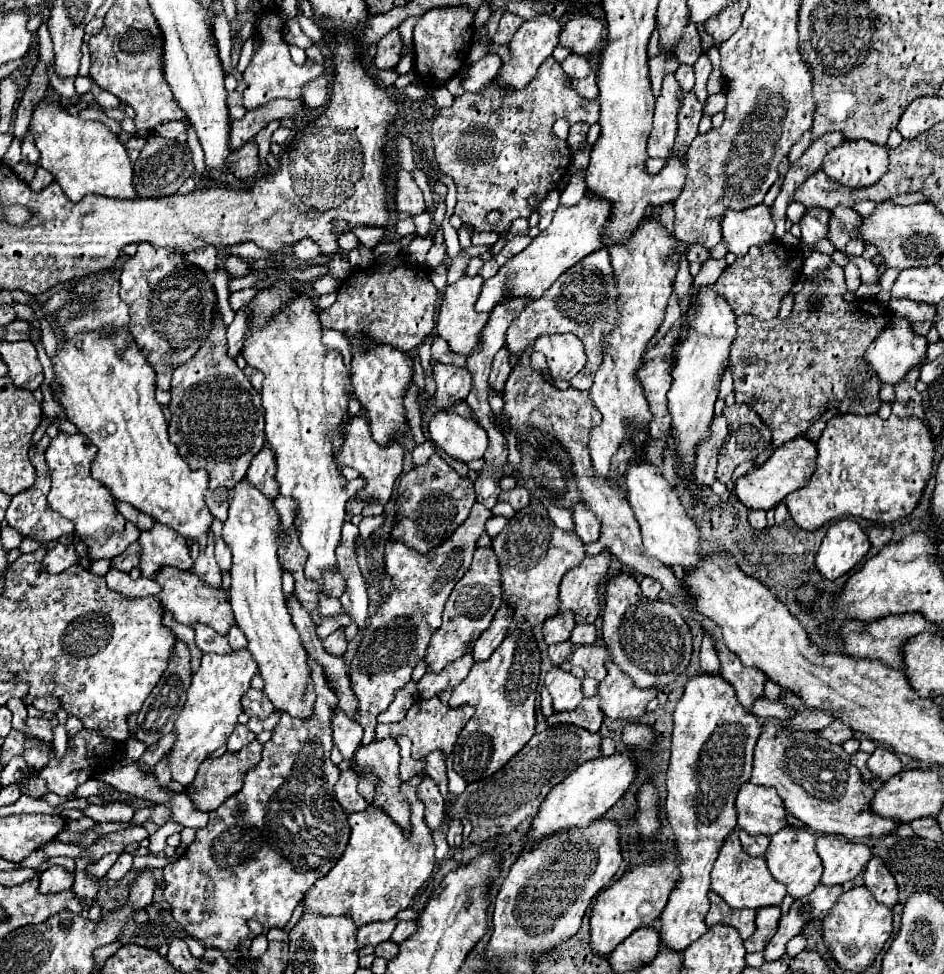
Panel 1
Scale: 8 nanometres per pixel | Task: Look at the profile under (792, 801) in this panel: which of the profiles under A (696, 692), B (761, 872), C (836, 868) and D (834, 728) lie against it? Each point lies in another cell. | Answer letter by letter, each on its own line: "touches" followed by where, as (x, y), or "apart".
A: touches (753, 752)
B: apart
C: touches (837, 835)
D: touches (827, 740)

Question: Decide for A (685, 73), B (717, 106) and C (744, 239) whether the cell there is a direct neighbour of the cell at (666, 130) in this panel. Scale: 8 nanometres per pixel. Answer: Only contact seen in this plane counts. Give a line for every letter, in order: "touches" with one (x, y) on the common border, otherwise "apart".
A: touches (677, 81)
B: apart
C: apart

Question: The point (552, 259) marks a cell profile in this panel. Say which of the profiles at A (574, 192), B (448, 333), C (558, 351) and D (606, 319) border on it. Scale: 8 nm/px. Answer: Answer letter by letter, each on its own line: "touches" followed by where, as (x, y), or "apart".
A: touches (573, 205)
B: touches (476, 300)
C: apart
D: touches (562, 274)

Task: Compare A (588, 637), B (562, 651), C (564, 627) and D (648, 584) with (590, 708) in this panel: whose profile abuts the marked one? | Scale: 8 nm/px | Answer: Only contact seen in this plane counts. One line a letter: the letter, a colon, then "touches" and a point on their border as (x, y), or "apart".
A: apart
B: apart
C: apart
D: apart

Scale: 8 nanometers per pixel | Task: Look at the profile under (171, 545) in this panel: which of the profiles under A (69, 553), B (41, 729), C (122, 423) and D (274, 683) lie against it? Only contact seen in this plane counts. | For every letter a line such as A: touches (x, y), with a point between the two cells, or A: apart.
A: apart
B: apart
C: touches (171, 528)
D: apart

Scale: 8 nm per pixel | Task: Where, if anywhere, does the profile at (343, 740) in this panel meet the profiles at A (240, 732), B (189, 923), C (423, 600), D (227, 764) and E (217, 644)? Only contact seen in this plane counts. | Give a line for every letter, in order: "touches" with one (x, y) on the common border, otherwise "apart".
A: apart
B: touches (331, 724)
C: touches (362, 728)
D: apart
E: apart

